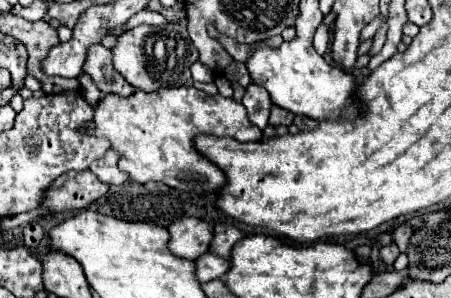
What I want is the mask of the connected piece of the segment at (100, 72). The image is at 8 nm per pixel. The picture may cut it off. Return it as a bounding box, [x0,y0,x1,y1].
[84,44,134,96]

